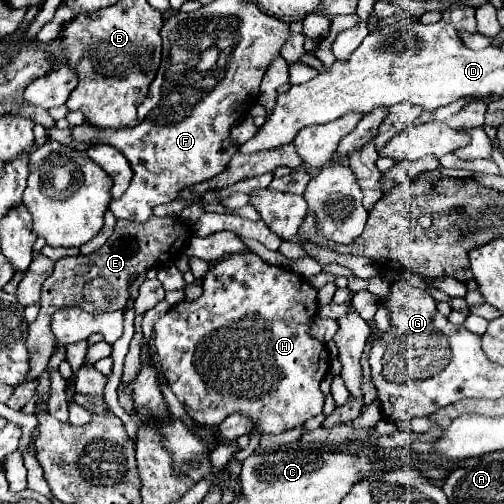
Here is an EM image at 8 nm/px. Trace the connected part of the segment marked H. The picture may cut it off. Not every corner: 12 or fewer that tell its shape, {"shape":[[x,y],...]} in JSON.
{"shape":[[255,252],[154,324],[187,414],[323,412],[317,288]]}

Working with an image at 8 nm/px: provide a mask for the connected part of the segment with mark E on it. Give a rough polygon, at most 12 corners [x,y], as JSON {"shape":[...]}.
{"shape":[[181,218],[117,220],[89,256],[55,262],[29,326],[27,376],[55,352],[61,306],[123,310],[129,280],[175,260]]}

